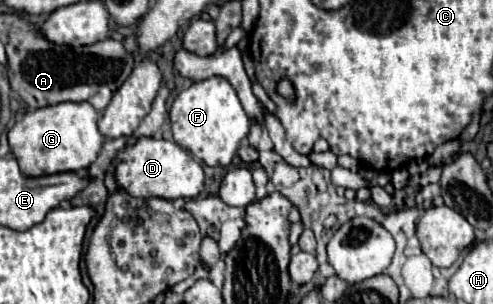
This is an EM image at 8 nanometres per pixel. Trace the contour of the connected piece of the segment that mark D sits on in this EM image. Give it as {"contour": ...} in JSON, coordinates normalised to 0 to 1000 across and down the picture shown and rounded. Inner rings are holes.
{"contour":[[[284,451],[272,477],[252,484],[231,516],[231,582],[243,622],[268,648],[329,648],[329,655],[394,655],[414,622],[414,563],[385,497],[329,451]]]}

